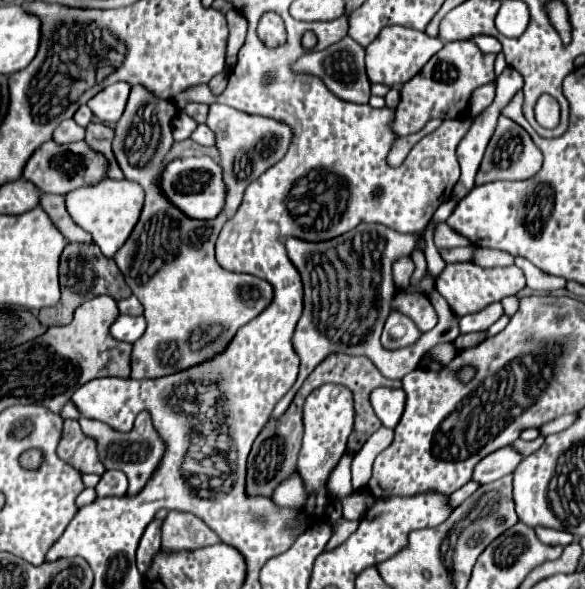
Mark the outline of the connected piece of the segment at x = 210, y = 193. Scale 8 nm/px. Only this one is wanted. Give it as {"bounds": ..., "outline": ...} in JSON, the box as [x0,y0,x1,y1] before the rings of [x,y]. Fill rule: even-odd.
{"bounds":[161,157,225,219],"outline":[[[211,157],[173,159],[167,163],[161,175],[161,193],[191,219],[213,219],[225,205],[225,185],[221,179],[221,167]]]}

